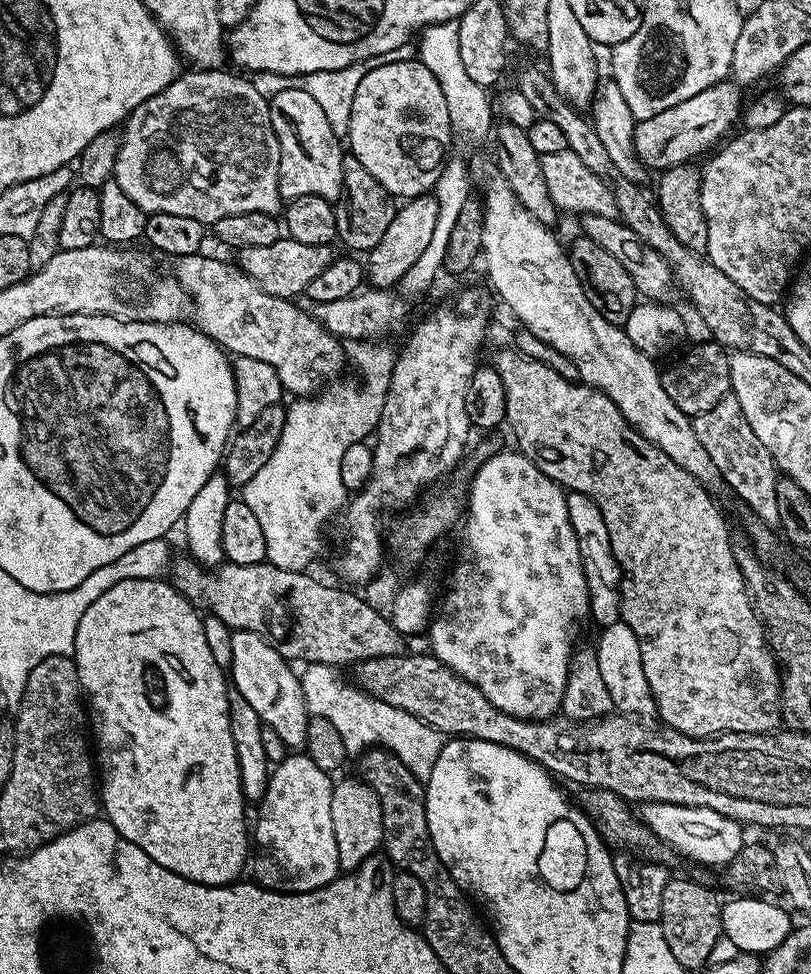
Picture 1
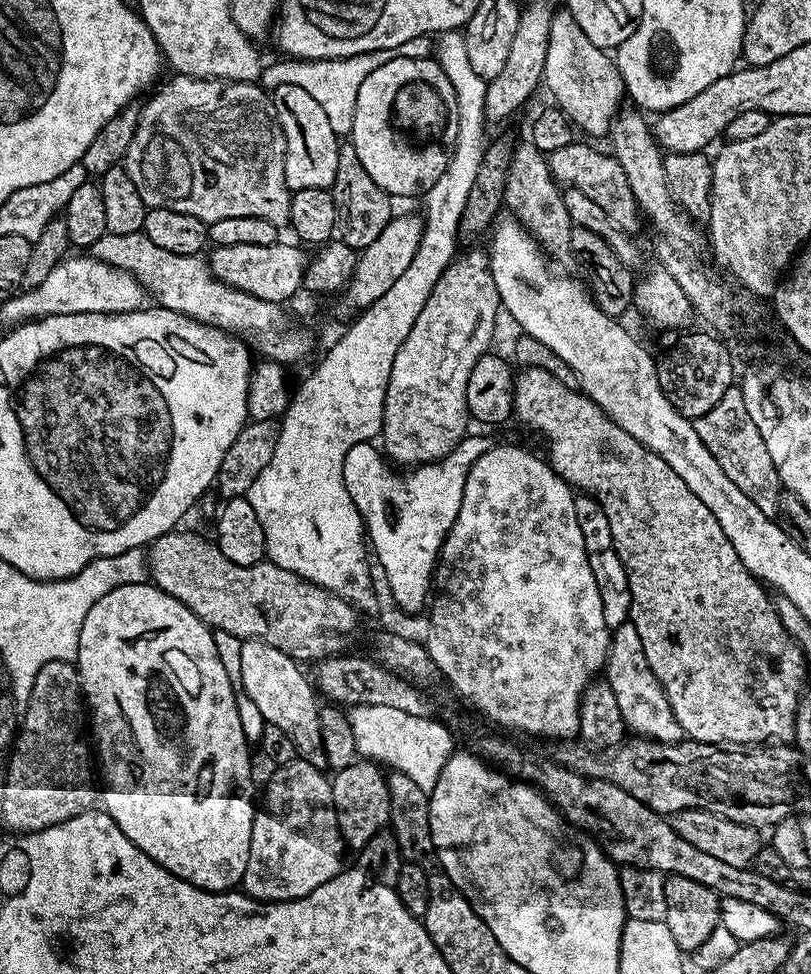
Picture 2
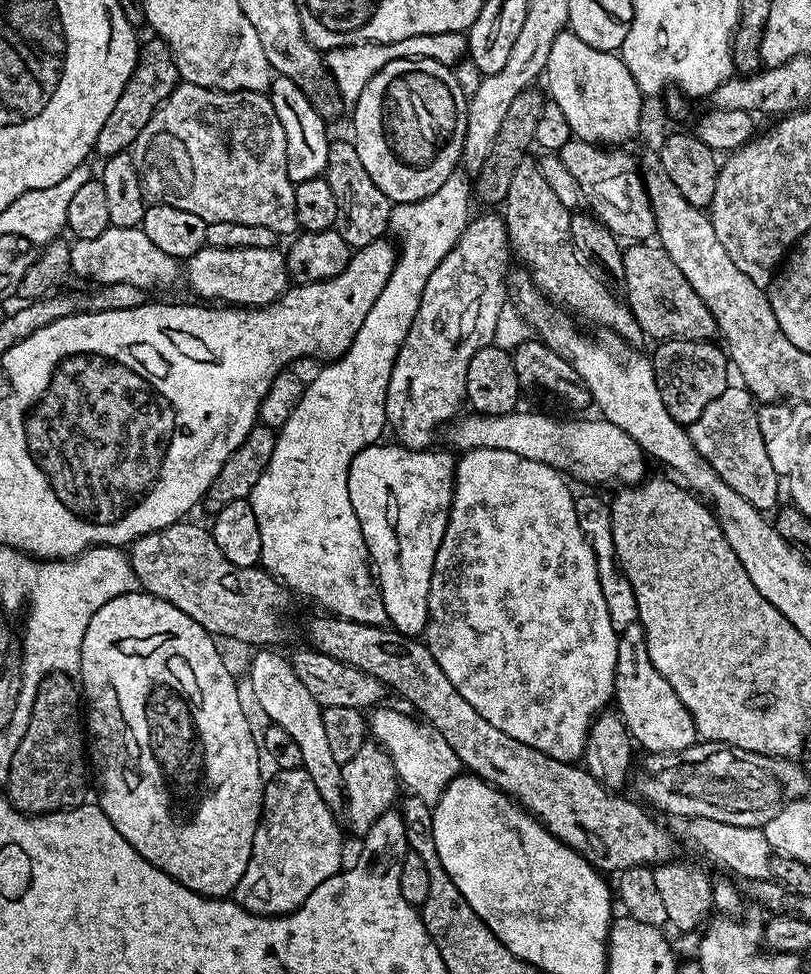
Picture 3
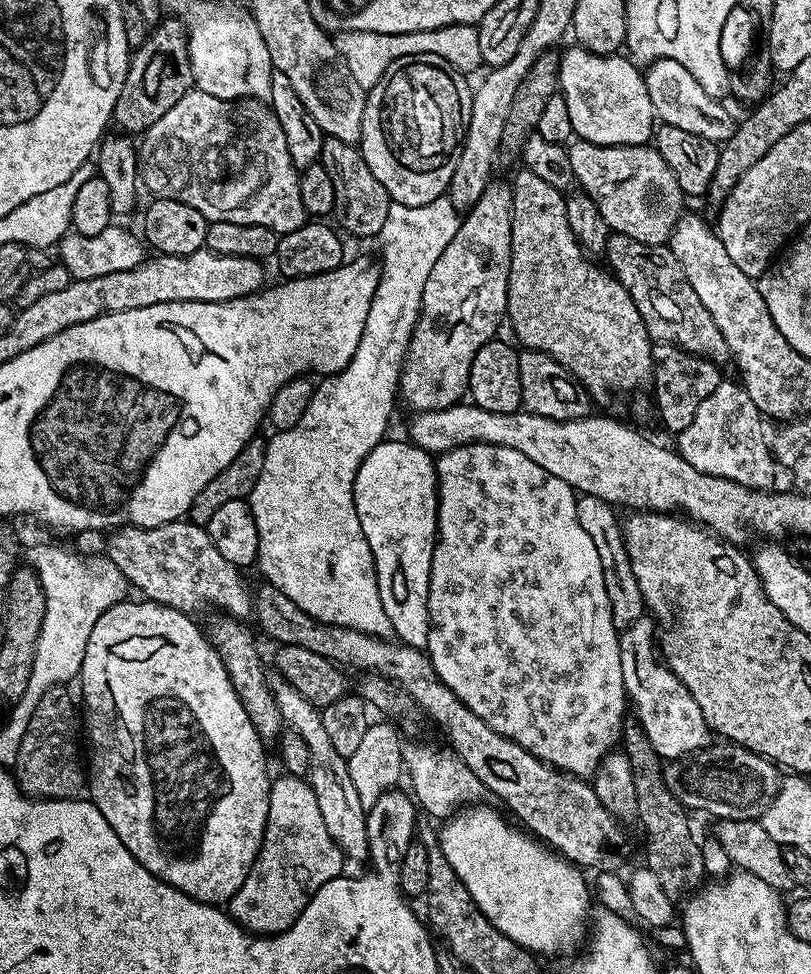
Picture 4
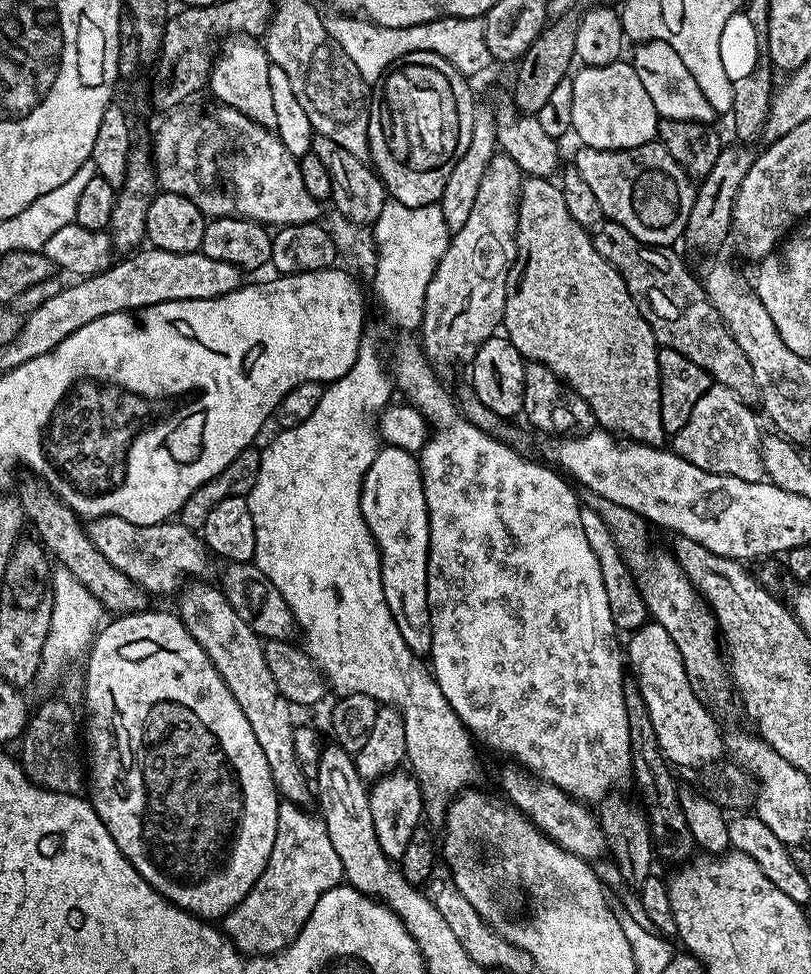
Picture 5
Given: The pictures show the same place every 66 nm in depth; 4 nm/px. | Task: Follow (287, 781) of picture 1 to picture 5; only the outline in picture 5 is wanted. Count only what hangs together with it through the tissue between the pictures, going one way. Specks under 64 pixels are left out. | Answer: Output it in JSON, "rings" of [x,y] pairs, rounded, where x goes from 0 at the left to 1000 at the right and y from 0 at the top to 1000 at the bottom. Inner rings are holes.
{"rings":[[[356,823],[342,829],[337,872],[328,891],[298,926],[275,941],[274,956],[295,977],[313,982],[346,977],[370,958],[392,922],[424,903],[424,890],[398,841],[390,836],[383,838],[380,832]]]}

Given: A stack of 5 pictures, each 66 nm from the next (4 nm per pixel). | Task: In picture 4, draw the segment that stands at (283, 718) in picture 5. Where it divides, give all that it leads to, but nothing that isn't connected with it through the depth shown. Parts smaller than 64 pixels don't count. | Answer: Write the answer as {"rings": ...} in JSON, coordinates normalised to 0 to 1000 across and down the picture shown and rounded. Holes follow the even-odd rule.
{"rings":[[[280,630],[263,632],[266,633],[263,634],[261,642],[255,642],[254,652],[279,684],[281,695],[291,709],[291,716],[301,722],[303,733],[308,733],[308,741],[313,741],[313,749],[318,749],[322,760],[334,762],[337,759],[335,761],[339,761],[346,755],[348,740],[340,718],[335,716],[332,691],[326,691],[326,678],[321,675],[319,667],[316,666],[314,655],[311,654],[312,646],[309,644],[306,646],[301,642],[305,640],[297,639],[290,632]]]}

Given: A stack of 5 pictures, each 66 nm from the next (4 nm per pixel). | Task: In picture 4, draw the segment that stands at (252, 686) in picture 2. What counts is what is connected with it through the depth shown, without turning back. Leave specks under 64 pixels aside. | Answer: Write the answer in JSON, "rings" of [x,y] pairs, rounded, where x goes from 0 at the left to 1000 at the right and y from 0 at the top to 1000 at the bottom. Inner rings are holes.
{"rings":[[[343,692],[334,695],[333,705],[345,730],[346,740],[353,741],[359,751],[372,754],[372,762],[377,762],[377,770],[382,770],[382,786],[377,800],[387,811],[387,819],[392,819],[392,832],[397,832],[397,840],[402,840],[402,852],[407,852],[407,860],[412,860],[412,864],[430,884],[453,884],[455,878],[451,832],[441,823],[428,779],[412,770],[411,763],[402,754],[396,728],[377,721],[377,717],[372,717],[372,713],[367,713],[367,708],[363,708],[363,704],[358,704]]]}

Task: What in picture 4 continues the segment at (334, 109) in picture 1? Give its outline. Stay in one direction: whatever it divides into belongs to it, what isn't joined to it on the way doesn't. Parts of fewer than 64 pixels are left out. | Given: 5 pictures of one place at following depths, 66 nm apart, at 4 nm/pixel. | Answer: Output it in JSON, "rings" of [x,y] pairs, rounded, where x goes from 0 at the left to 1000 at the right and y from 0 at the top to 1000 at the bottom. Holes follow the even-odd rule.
{"rings":[[[556,25],[506,35],[417,33],[413,34],[412,40],[419,59],[427,64],[436,84],[441,84],[441,88],[446,88],[450,92],[461,89],[466,80],[476,76],[476,68],[481,68],[481,64],[510,55],[540,55],[540,60],[555,64],[555,68],[573,76],[582,76],[582,73],[594,66],[594,51],[589,51],[589,29],[584,25]]]}

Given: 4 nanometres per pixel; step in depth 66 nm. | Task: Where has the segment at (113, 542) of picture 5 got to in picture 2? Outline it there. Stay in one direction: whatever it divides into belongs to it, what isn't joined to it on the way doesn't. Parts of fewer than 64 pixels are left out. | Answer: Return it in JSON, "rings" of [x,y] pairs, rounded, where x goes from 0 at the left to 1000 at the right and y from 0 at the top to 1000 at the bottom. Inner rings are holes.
{"rings":[[[222,545],[207,546],[181,560],[181,590],[186,599],[210,610],[210,614],[219,614],[219,618],[233,624],[250,641],[263,647],[279,648],[297,658],[328,659],[338,663],[338,667],[348,667],[348,671],[366,680],[393,680],[401,674],[417,674],[433,666],[429,664],[434,661],[439,640],[446,632],[428,616],[334,577],[293,581],[293,577],[284,577],[284,573],[279,573],[279,569],[274,569],[274,565],[260,553],[250,554],[237,546]]]}

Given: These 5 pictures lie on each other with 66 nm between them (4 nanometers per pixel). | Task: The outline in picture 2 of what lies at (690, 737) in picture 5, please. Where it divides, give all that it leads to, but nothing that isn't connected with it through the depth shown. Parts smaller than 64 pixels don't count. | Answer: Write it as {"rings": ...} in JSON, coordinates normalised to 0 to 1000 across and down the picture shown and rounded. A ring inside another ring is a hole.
{"rings":[[[776,639],[753,646],[753,651],[747,697],[752,708],[757,708],[757,717],[762,717],[762,729],[767,729],[771,744],[778,751],[781,747],[785,757],[810,760],[814,764],[837,764],[841,759],[838,746],[826,729],[826,721],[811,696],[801,688],[801,680],[797,680],[787,647],[782,647],[782,643]]]}

